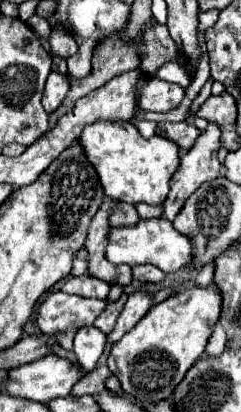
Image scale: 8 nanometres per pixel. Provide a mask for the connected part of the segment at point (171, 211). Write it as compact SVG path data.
M208 123L206 131L196 139L196 145L182 155L180 167L170 181L170 193L164 201L162 217L172 221L178 215L182 203L204 183L220 173L218 151L222 147L220 127L216 123Z

